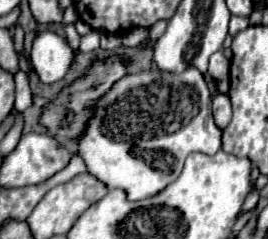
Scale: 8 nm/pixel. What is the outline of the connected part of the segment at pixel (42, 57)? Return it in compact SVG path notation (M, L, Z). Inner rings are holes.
M51 30L37 32L31 48L31 64L43 84L53 84L65 78L73 62L73 50L67 40Z

